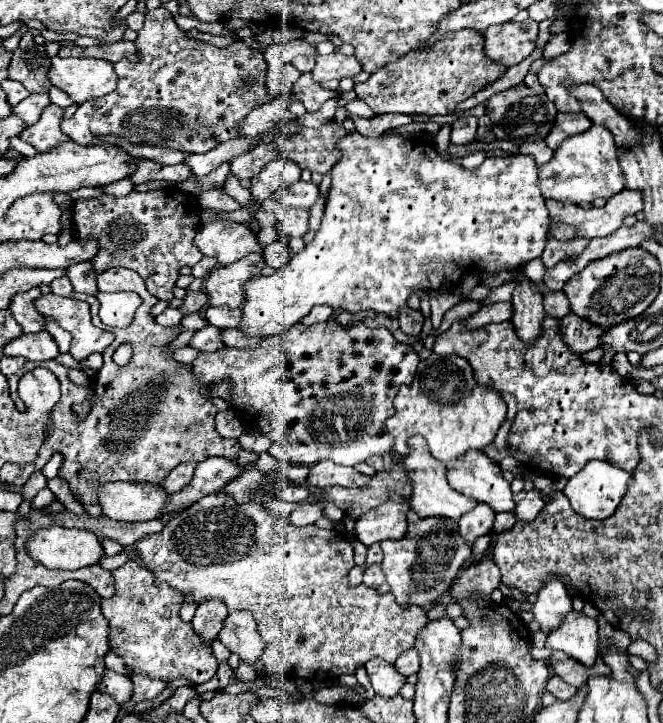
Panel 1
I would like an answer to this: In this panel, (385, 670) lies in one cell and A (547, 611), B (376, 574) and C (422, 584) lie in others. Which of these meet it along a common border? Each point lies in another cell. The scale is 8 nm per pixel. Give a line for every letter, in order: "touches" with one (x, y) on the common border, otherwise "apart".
A: apart
B: apart
C: apart

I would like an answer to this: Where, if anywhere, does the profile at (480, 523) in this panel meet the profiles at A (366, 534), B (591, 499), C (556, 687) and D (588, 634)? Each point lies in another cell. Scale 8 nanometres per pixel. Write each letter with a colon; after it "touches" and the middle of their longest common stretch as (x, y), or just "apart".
A: apart
B: apart
C: apart
D: apart

